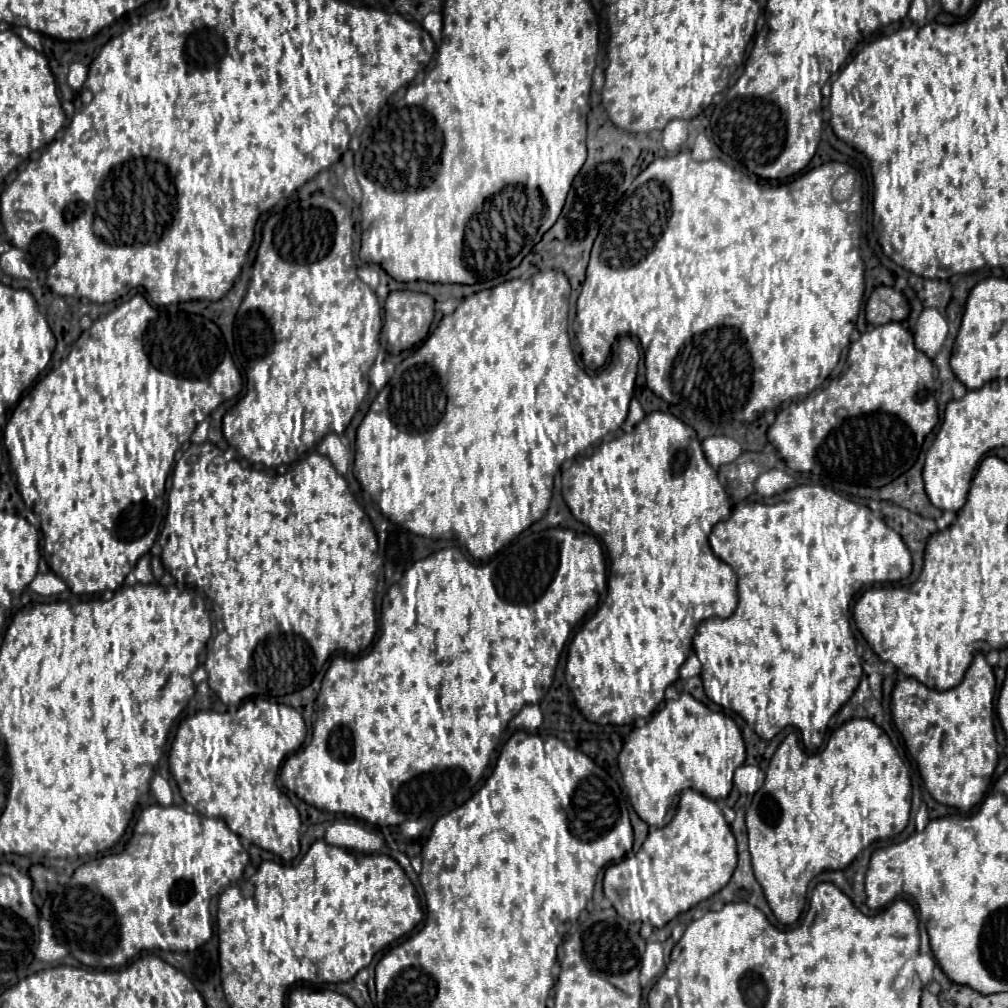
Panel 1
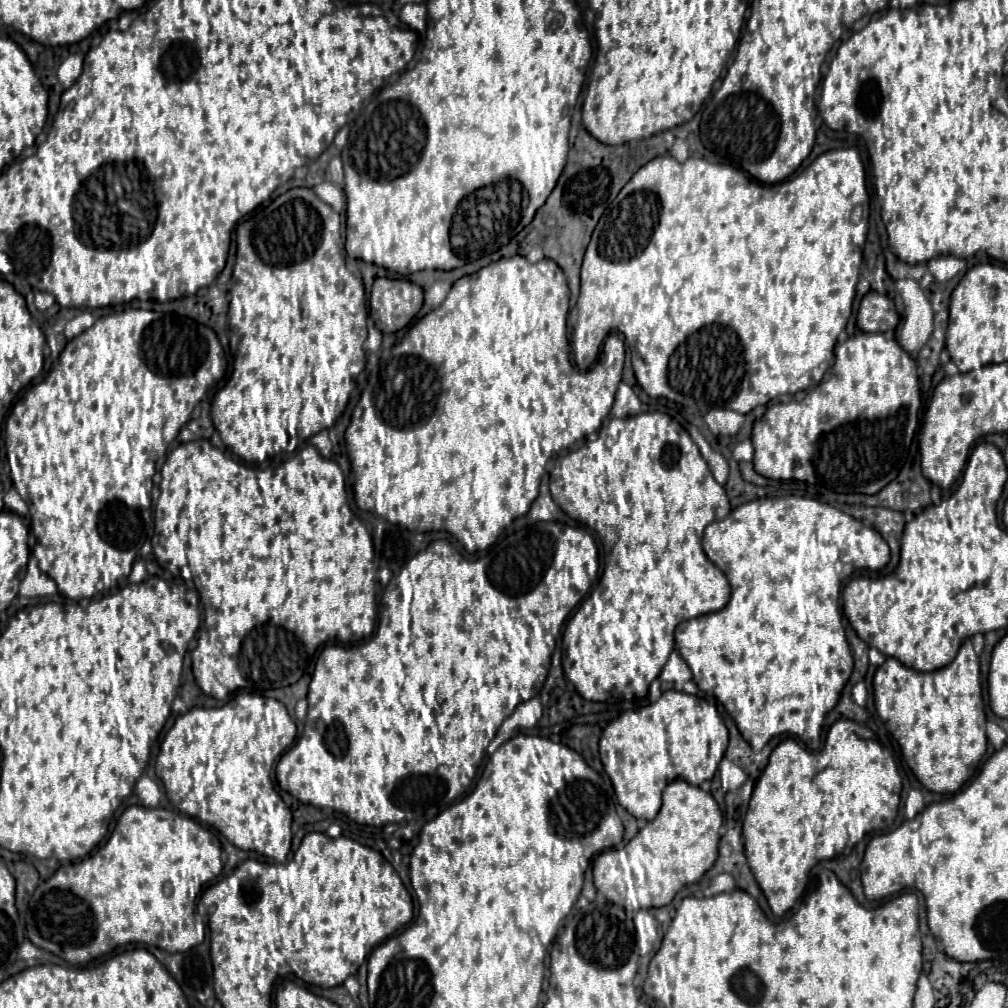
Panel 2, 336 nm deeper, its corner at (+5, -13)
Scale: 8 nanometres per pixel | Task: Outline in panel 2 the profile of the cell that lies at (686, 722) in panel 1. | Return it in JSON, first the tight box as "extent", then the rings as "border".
{"extent":[600,690,728,820],"border":[[[668,690],[646,706],[614,718],[600,738],[600,760],[612,780],[618,802],[634,816],[652,820],[662,804],[662,788],[682,776],[690,784],[712,780],[728,746],[728,730],[716,706],[704,698]]]}

